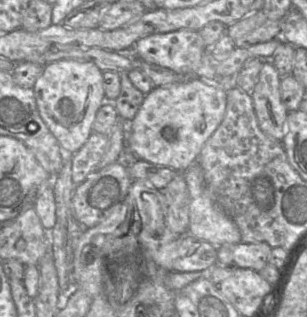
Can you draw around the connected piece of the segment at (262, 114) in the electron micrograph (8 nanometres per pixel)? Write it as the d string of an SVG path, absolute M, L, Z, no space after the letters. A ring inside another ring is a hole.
M271 59L265 60L251 97L260 129L282 142L289 110L281 99L281 79Z

